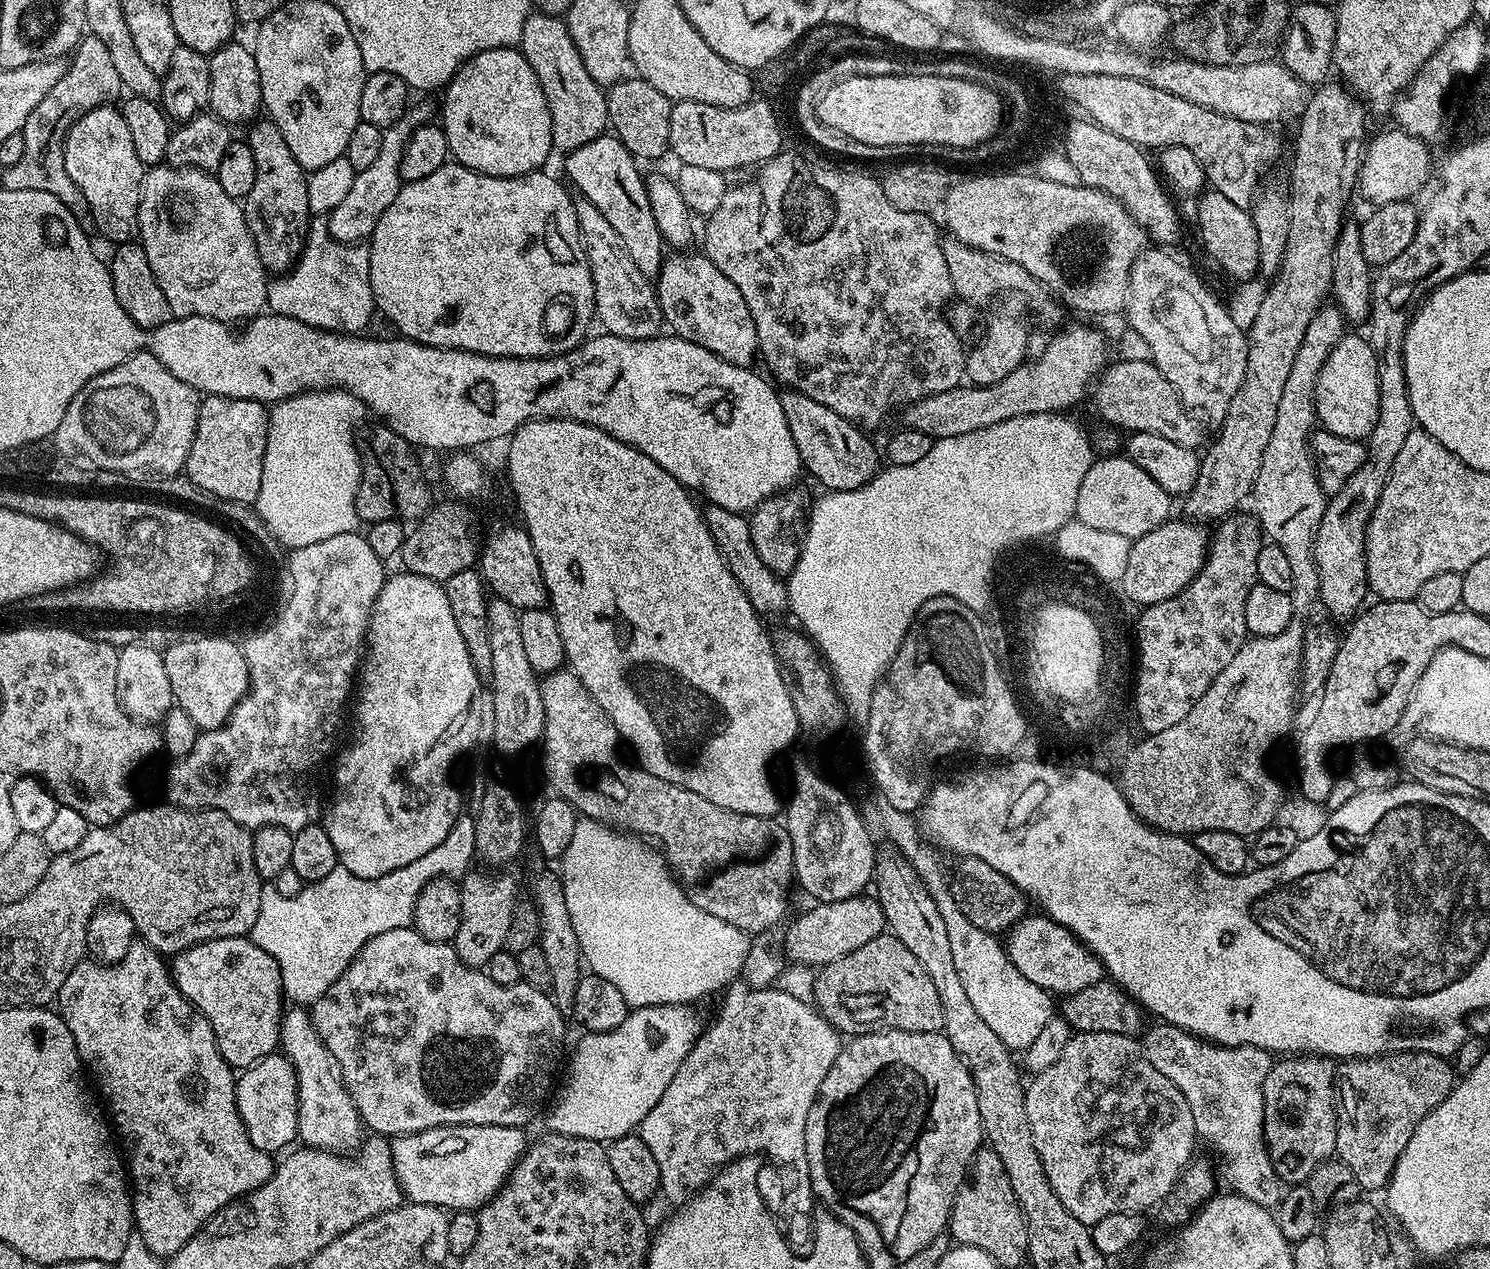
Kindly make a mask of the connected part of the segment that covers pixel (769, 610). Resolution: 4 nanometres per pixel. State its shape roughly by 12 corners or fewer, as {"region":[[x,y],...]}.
{"region":[[708,504],[704,521],[761,617],[787,613],[788,585],[758,558],[747,515]]}

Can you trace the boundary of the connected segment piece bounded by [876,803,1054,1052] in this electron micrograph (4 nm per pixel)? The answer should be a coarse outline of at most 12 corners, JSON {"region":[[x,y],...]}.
{"region":[[881,803],[885,838],[908,859],[949,935],[974,1010],[1009,1051],[1052,1020],[1054,1000],[997,935],[954,902],[917,821]]}

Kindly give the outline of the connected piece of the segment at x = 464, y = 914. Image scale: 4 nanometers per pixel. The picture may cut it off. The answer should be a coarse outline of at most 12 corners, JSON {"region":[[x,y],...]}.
{"region":[[469,871],[450,942],[468,968],[501,951],[516,880]]}

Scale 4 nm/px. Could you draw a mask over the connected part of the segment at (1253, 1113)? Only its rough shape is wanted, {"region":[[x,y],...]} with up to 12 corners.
{"region":[[1163,1022],[1150,1066],[1224,1156],[1237,1196],[1275,1209],[1282,1181],[1264,1142],[1273,1053],[1227,1048]]}

